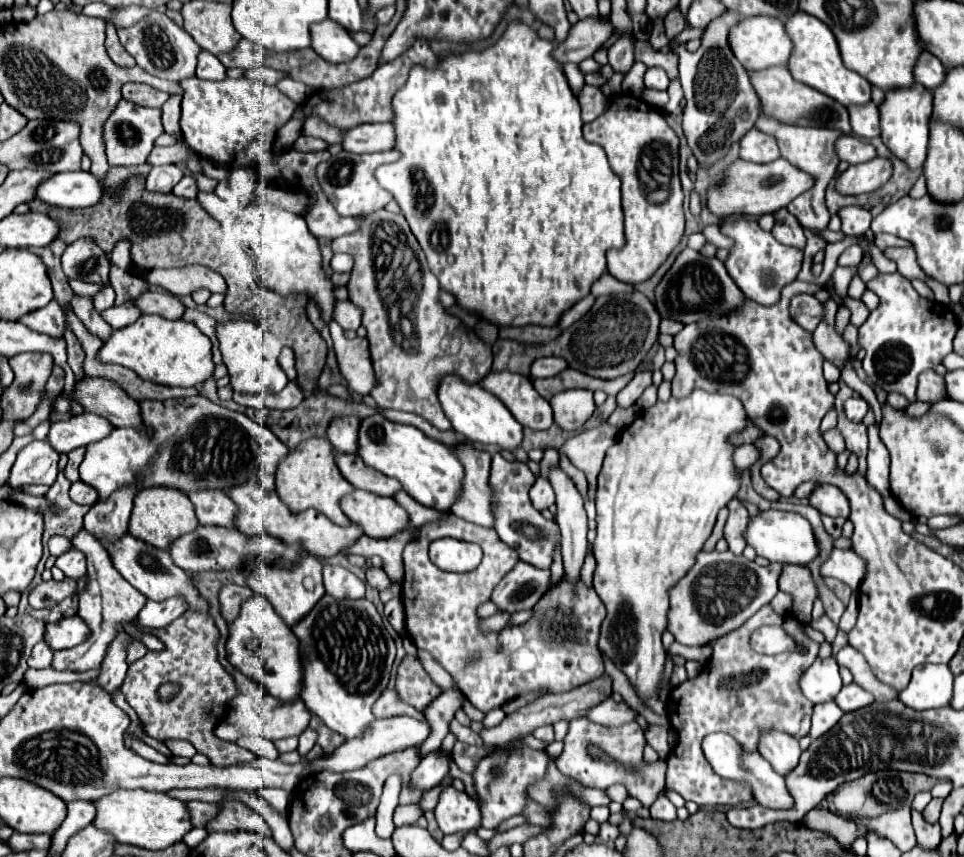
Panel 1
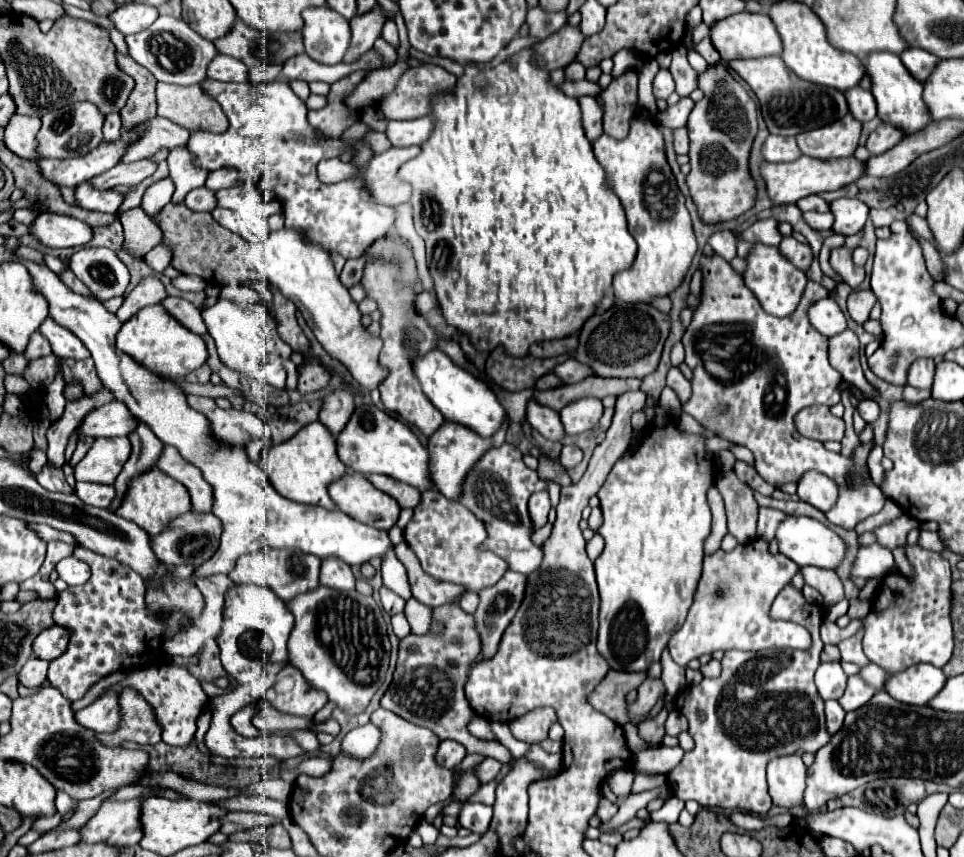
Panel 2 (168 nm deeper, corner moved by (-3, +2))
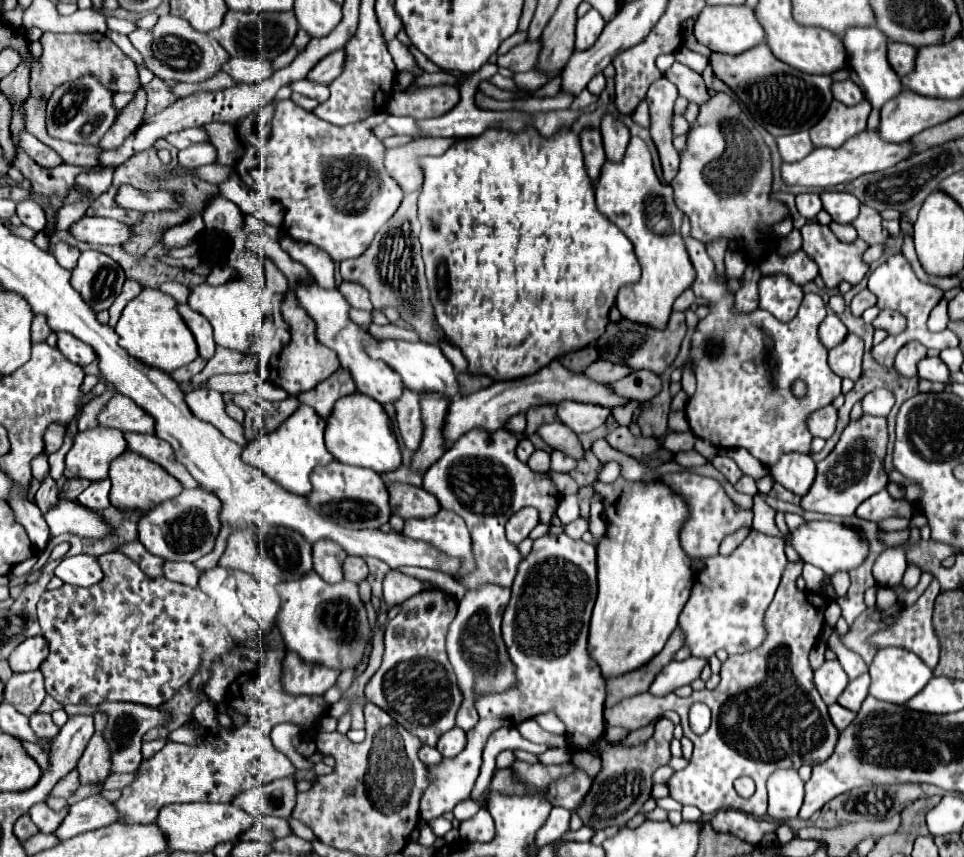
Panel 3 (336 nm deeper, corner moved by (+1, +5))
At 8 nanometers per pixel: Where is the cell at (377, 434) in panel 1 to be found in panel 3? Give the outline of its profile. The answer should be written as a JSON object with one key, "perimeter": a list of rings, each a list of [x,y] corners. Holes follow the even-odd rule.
{"perimeter":[[[352,393],[336,403],[332,417],[326,421],[326,447],[336,461],[356,467],[368,467],[376,473],[398,471],[402,467],[402,451],[392,431],[390,417],[384,407],[368,395]]]}

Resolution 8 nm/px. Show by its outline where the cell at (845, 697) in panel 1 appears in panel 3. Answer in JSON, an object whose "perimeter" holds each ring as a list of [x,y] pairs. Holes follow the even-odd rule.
{"perimeter":[[[864,673],[848,683],[844,693],[838,697],[838,703],[850,711],[860,709],[862,701],[868,697],[868,687],[870,687],[870,675]]]}

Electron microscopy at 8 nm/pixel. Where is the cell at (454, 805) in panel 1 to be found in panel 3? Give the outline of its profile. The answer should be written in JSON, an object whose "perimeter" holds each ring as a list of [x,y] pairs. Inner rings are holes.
{"perimeter":[[[480,807],[480,811],[460,823],[460,837],[464,841],[490,841],[494,837],[494,821],[490,813]]]}

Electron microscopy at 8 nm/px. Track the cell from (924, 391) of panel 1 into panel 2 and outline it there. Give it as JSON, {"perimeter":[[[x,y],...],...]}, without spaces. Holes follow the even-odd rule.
{"perimeter":[[[918,358],[908,370],[908,386],[916,388],[930,388],[934,376],[934,360],[932,358]]]}

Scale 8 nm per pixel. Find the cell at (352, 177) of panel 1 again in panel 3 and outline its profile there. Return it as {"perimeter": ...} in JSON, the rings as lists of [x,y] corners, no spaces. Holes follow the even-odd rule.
{"perimeter":[[[412,139],[402,147],[386,149],[384,167],[388,169],[388,175],[400,185],[404,193],[418,191],[424,177],[416,159],[422,155],[440,155],[454,141],[456,139]]]}

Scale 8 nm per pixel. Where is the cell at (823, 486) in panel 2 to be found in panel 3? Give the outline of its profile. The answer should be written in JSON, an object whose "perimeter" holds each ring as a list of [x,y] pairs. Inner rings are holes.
{"perimeter":[[[788,453],[782,455],[782,459],[770,471],[780,485],[796,493],[798,497],[804,497],[816,477],[816,463],[808,455]]]}

